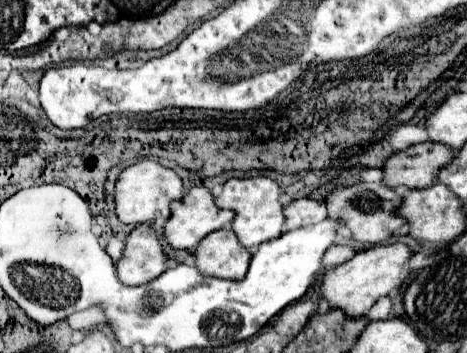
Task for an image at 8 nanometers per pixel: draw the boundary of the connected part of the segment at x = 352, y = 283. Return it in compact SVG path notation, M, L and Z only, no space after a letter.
M405 244L371 246L363 252L357 252L351 260L323 274L321 298L327 300L329 308L341 308L347 318L355 320L367 314L377 298L387 296L391 290L397 290L405 282L405 278L409 276L409 258L411 252Z

